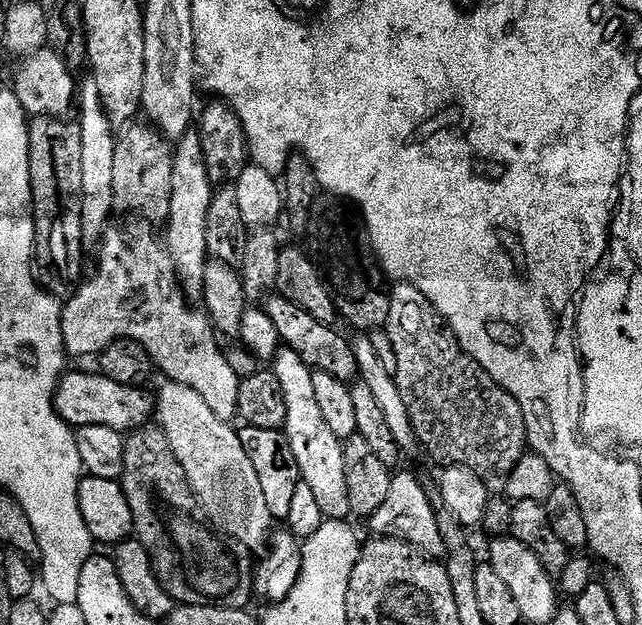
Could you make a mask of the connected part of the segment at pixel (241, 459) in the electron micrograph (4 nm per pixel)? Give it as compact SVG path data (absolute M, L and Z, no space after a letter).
M164 382L160 388L160 396L158 392L154 408L158 413L159 427L163 428L168 436L170 450L174 450L174 458L178 458L178 462L182 462L182 466L186 470L186 478L190 482L194 494L200 500L207 523L217 533L227 537L229 541L237 540L238 543L245 544L248 548L261 547L260 549L263 549L269 543L274 521L266 506L266 497L263 494L258 473L254 470L254 462L250 462L250 454L246 450L246 446L242 446L239 431L235 427L232 429L233 425L229 421L218 418L218 414L214 414L214 410L210 410L210 406L206 406L202 394L198 394L190 386Z

